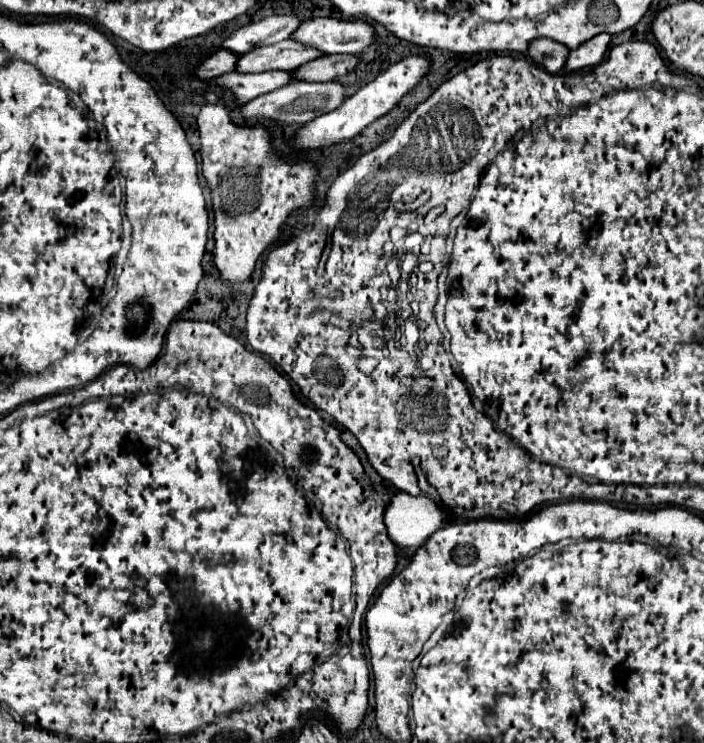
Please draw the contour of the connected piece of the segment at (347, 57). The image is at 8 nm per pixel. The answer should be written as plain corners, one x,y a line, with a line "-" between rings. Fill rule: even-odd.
327,54
327,56
321,56
321,60
311,60
299,66
299,70
295,70
295,78
305,82
335,80
355,70
359,62
361,58
357,54

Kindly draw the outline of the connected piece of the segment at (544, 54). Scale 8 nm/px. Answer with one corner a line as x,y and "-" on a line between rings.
537,38
529,46
529,56
533,58
535,64
543,66
547,72
557,74
565,68
569,48
561,42
551,40
551,38

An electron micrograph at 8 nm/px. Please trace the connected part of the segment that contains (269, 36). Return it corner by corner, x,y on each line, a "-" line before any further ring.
269,16
269,18
263,18
259,22
239,28
235,34
231,34
223,42
223,48
229,48
239,54
251,52
253,48
291,38
291,34
299,26
301,26
301,20
297,16

